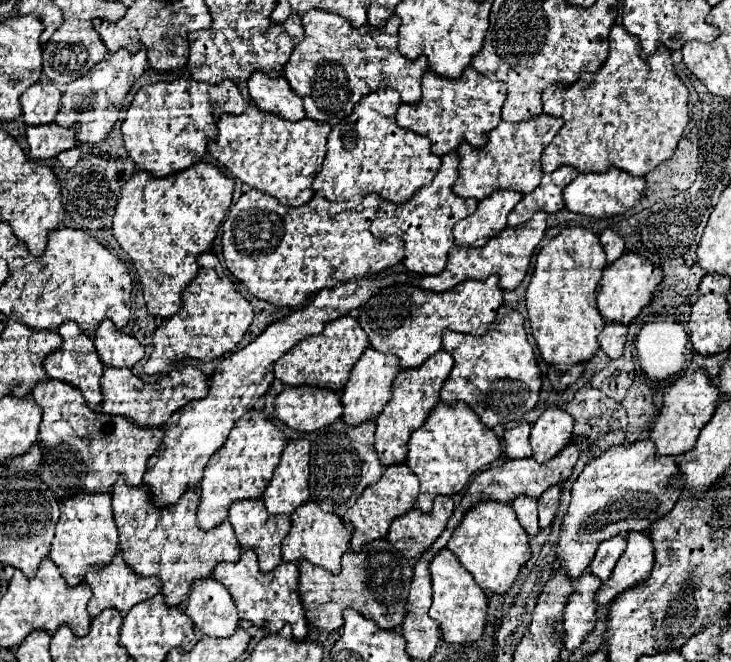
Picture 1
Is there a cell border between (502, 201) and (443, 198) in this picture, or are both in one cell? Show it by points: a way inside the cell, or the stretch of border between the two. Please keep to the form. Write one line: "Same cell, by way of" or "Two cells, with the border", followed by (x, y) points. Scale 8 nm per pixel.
Two cells, with the border (456, 245), (453, 236), (455, 224), (463, 220), (463, 218), (467, 218), (467, 216), (472, 216), (479, 202)

